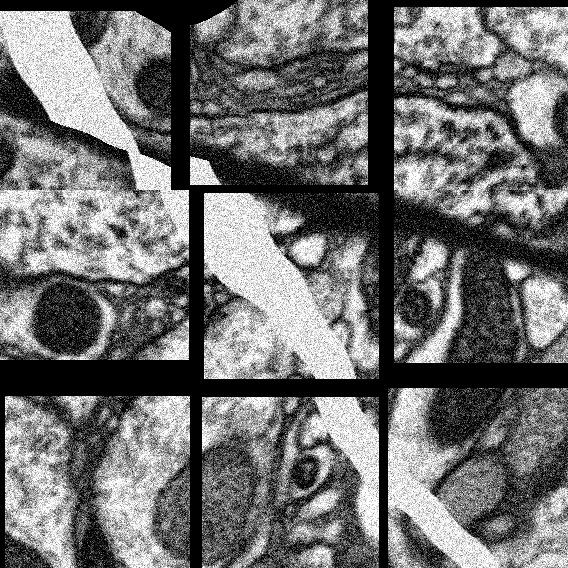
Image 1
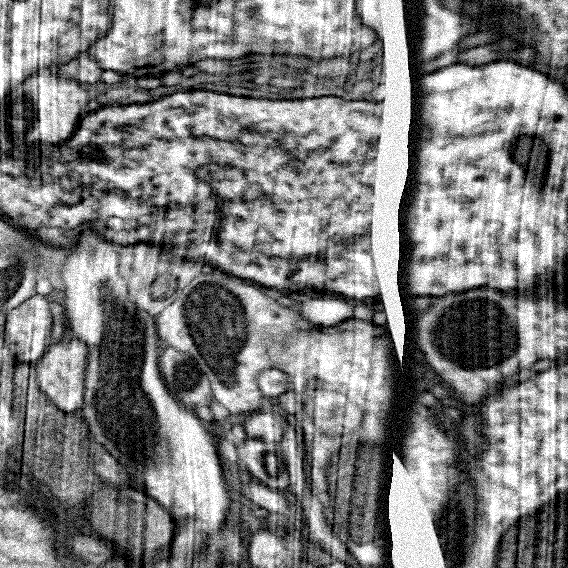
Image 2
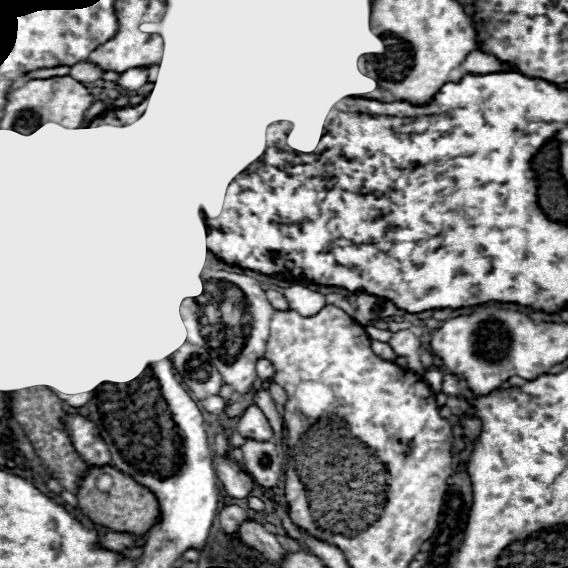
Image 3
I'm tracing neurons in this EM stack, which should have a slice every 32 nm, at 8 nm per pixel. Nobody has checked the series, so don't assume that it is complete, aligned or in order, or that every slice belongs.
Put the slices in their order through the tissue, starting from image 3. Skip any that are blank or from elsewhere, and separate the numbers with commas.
3, 1, 2

